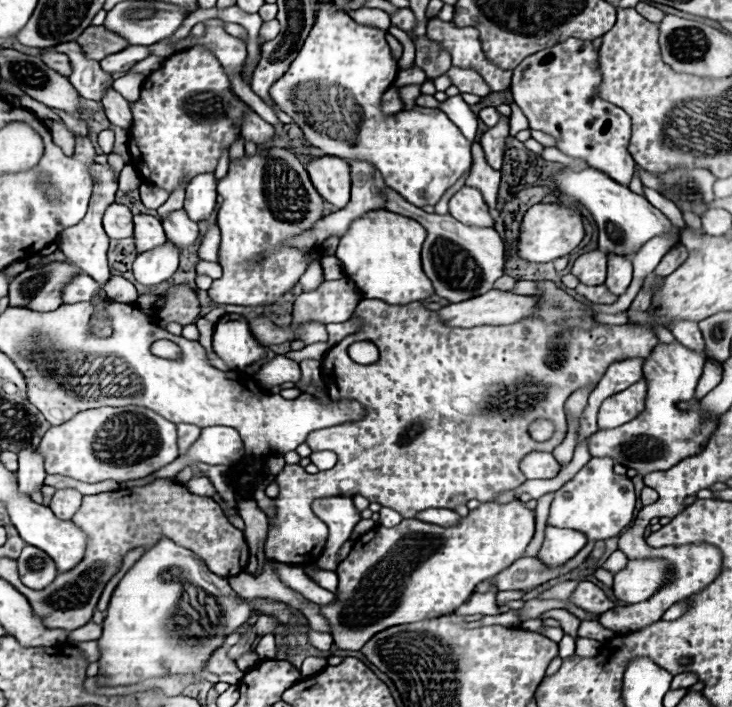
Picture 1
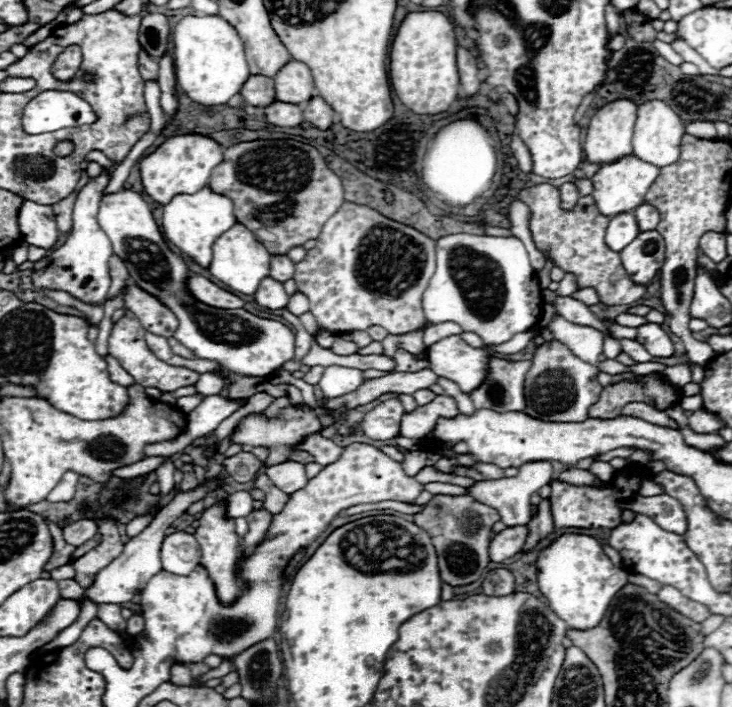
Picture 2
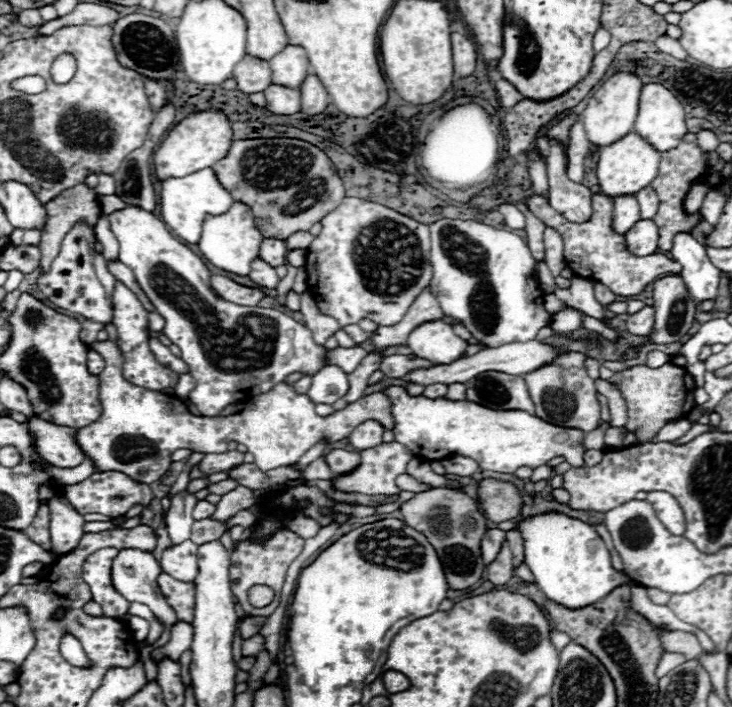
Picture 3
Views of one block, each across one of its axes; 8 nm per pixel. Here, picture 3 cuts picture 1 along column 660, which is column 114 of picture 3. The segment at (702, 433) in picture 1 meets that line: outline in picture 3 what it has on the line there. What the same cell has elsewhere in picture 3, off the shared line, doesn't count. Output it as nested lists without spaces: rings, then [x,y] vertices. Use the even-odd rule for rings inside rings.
[[[104,340],[104,342],[92,342],[88,344],[88,348],[96,350],[104,362],[106,362],[106,368],[102,370],[100,374],[100,398],[102,398],[102,416],[92,422],[90,426],[84,426],[78,430],[78,444],[80,448],[84,450],[84,454],[88,458],[92,458],[92,462],[96,464],[96,470],[98,472],[108,472],[108,470],[118,470],[118,472],[124,472],[128,474],[132,480],[138,480],[138,482],[154,482],[158,480],[160,476],[166,474],[166,470],[170,468],[172,460],[172,452],[174,450],[180,450],[180,448],[188,448],[192,452],[202,452],[202,454],[222,454],[228,450],[228,442],[240,442],[244,446],[248,446],[248,452],[254,454],[254,464],[262,470],[262,472],[268,472],[272,468],[278,468],[278,466],[288,466],[288,464],[294,464],[306,450],[310,450],[314,444],[318,444],[320,440],[326,440],[326,442],[338,442],[338,440],[344,440],[350,436],[350,432],[366,422],[366,420],[376,420],[380,422],[386,430],[392,430],[394,428],[394,418],[392,418],[392,412],[390,412],[390,400],[388,396],[384,396],[382,392],[376,392],[376,394],[370,394],[370,396],[364,396],[360,398],[358,402],[352,402],[350,406],[346,406],[344,410],[336,410],[334,414],[322,418],[314,412],[314,402],[310,402],[310,398],[306,394],[298,394],[292,386],[288,384],[278,384],[274,386],[274,390],[266,392],[266,394],[260,394],[258,398],[250,398],[244,406],[242,412],[238,414],[232,414],[232,416],[216,416],[216,418],[206,418],[206,416],[192,416],[188,412],[188,408],[182,404],[180,398],[176,396],[168,396],[168,394],[160,394],[160,392],[154,392],[154,390],[146,390],[146,388],[140,388],[140,386],[134,386],[132,382],[128,382],[124,376],[122,376],[122,364],[124,364],[124,358],[122,358],[122,350],[110,342],[110,340]]]

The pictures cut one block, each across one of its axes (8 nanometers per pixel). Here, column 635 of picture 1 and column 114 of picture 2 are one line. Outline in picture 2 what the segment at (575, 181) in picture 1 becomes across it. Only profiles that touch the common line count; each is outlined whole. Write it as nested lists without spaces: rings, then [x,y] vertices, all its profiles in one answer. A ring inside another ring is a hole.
[[[120,190],[100,198],[98,224],[108,234],[114,254],[122,258],[130,280],[142,290],[156,296],[180,320],[174,338],[190,348],[198,358],[218,360],[232,372],[246,376],[268,376],[294,356],[294,334],[288,326],[276,320],[258,318],[246,310],[220,310],[196,302],[186,292],[186,278],[190,274],[182,258],[178,258],[162,238],[162,232],[152,216],[150,206],[138,192]]]

